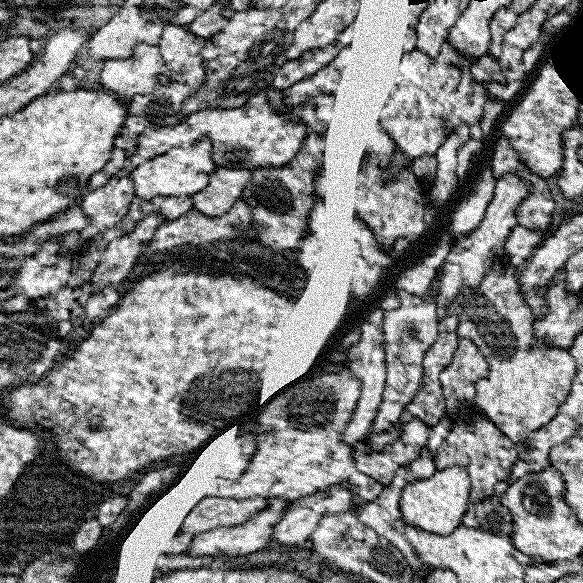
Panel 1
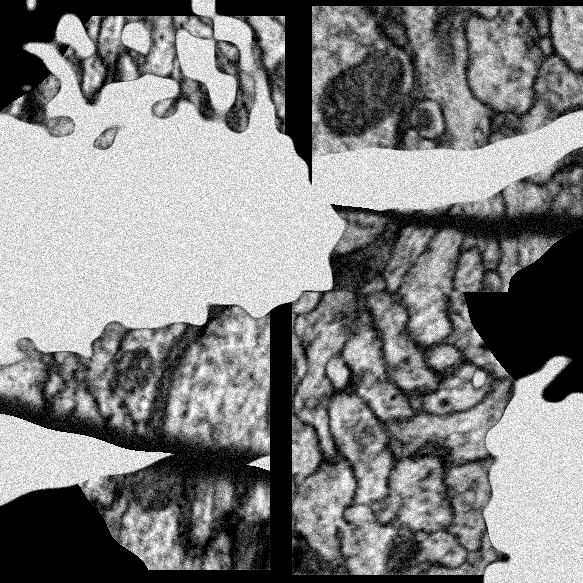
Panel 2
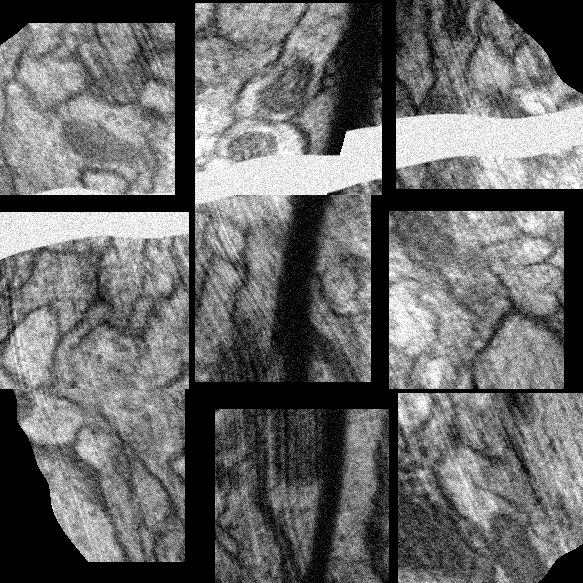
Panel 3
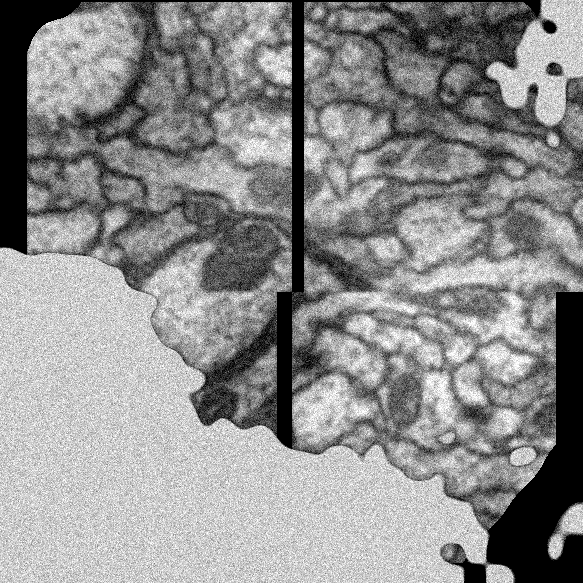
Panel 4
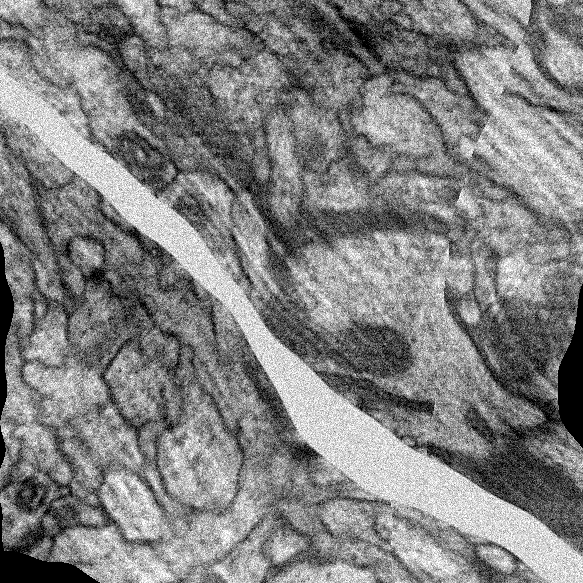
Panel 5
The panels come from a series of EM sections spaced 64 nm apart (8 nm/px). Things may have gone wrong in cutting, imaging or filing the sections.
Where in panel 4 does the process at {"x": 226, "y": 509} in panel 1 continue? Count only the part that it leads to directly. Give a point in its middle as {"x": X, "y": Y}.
{"x": 79, "y": 181}

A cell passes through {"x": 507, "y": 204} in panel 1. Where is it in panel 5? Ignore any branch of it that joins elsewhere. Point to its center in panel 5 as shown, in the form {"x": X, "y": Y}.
{"x": 125, "y": 265}

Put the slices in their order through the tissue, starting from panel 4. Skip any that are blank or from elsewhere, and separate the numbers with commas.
4, 2, 5, 3, 1

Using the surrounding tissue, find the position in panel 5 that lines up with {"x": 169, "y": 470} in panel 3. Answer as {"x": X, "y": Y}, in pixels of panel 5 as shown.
{"x": 321, "y": 488}

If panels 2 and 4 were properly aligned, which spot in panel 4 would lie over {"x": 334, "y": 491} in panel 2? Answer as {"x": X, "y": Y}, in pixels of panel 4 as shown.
{"x": 367, "y": 198}

